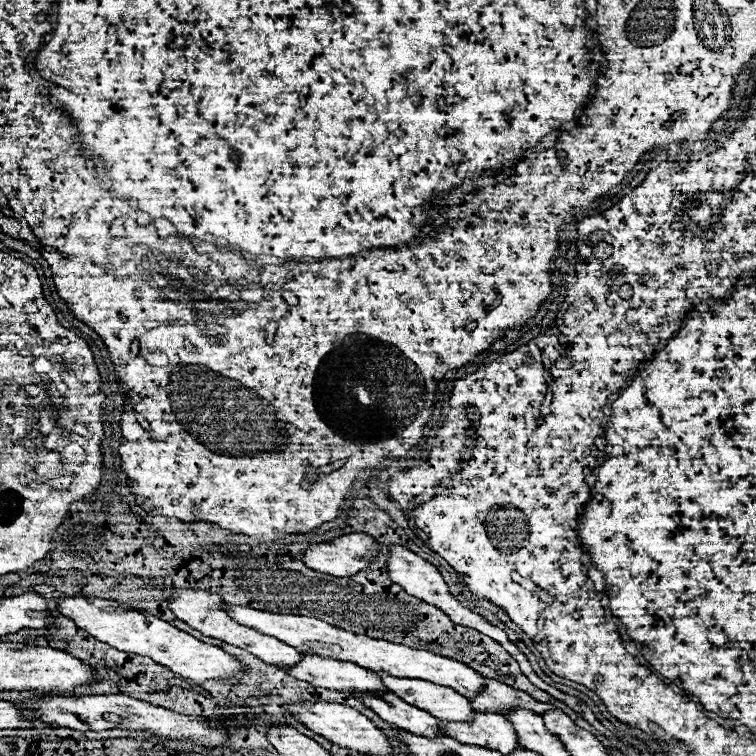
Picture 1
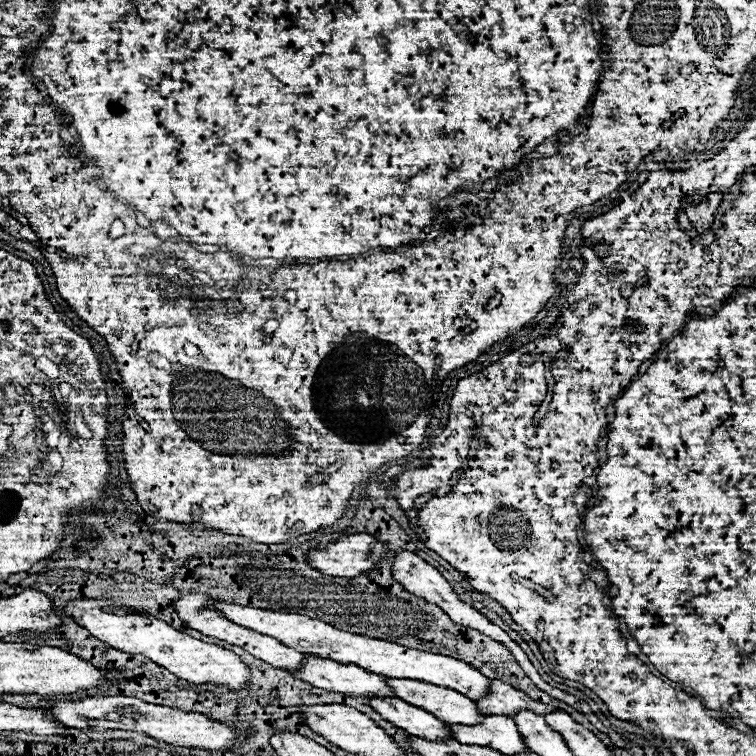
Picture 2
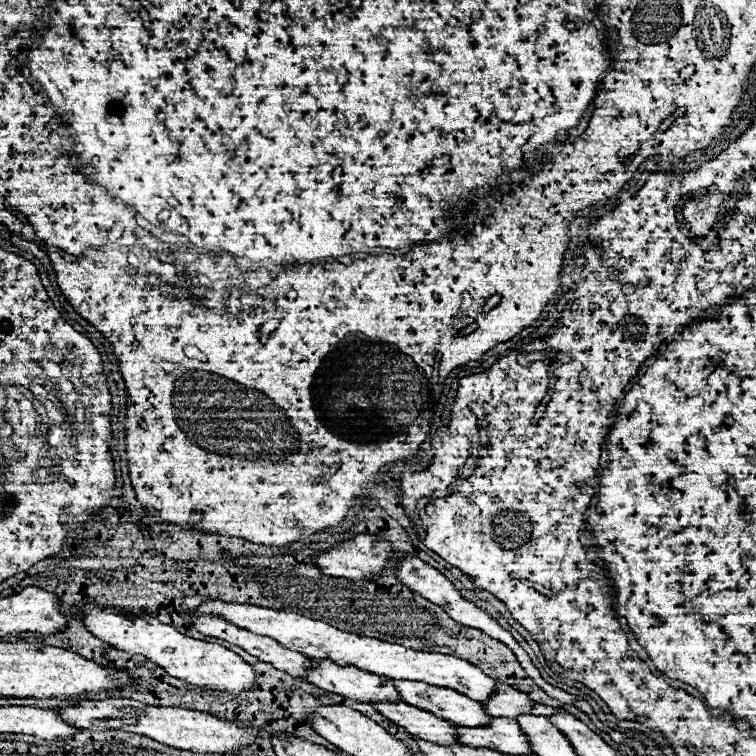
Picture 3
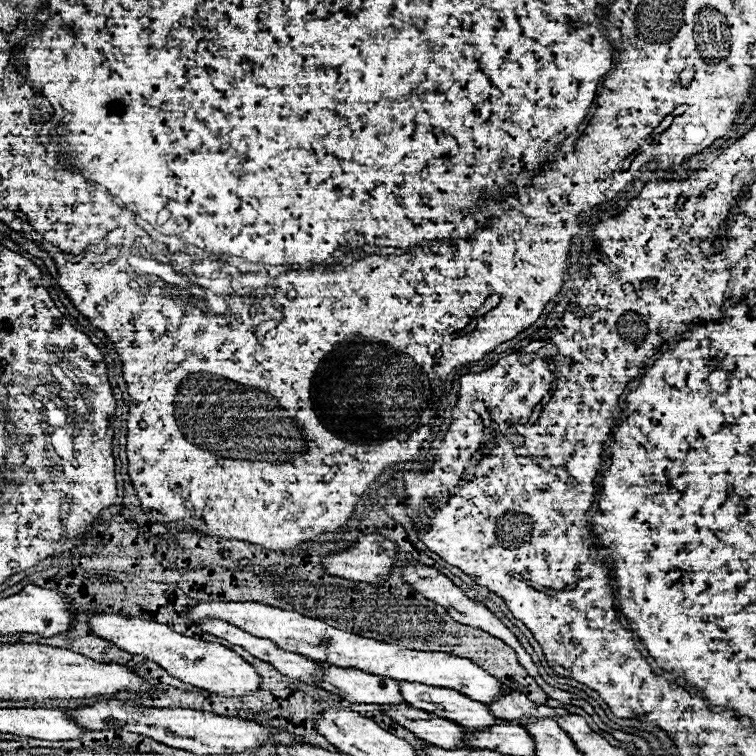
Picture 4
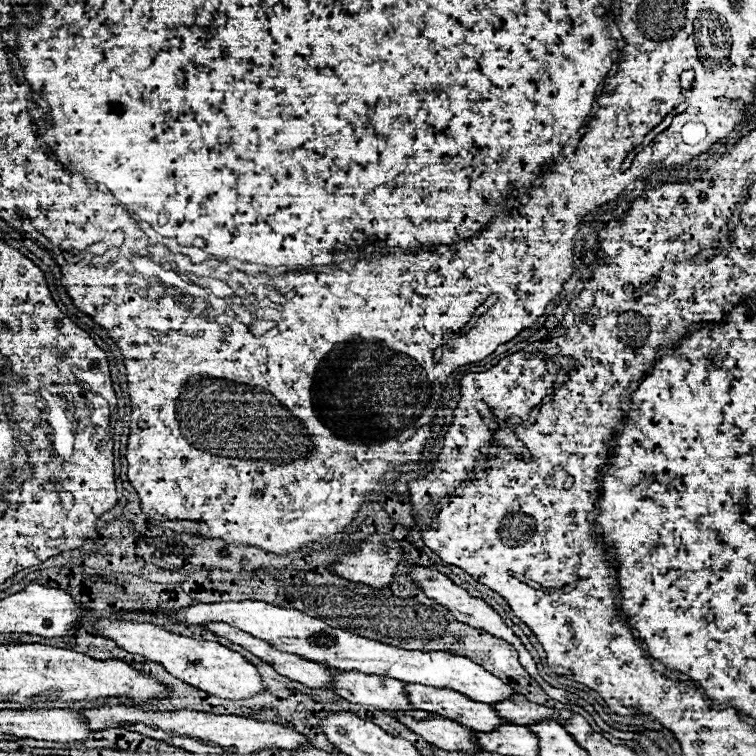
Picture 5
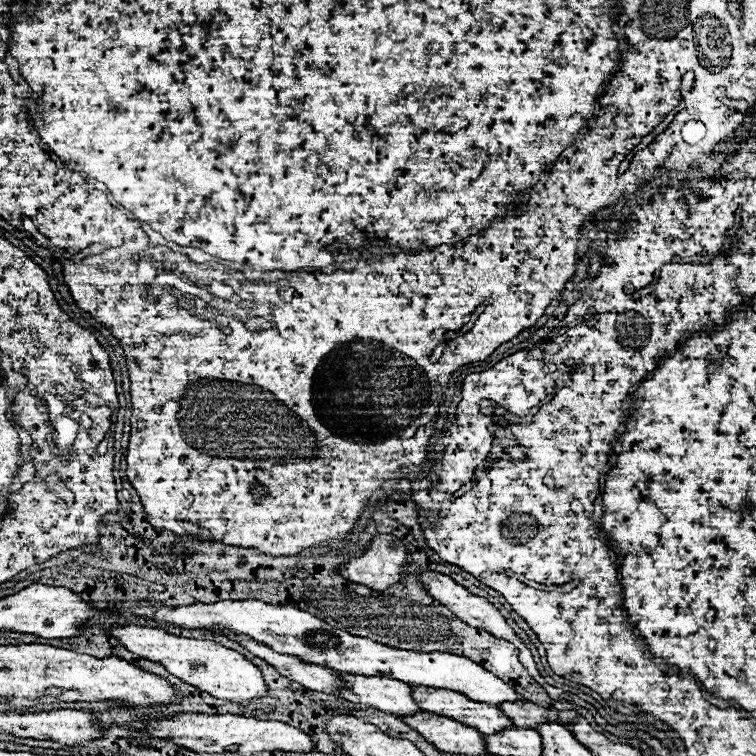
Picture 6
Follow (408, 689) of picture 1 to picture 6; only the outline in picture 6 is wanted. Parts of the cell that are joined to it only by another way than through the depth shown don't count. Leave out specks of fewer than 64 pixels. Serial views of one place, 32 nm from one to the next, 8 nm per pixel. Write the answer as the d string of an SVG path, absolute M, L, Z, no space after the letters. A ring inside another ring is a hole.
M416 686L414 698L416 698L416 702L420 702L420 708L424 708L426 712L444 714L444 716L456 718L458 722L464 722L468 726L476 726L476 730L480 730L480 734L492 736L492 734L498 734L512 726L512 720L498 706L474 702L454 690Z

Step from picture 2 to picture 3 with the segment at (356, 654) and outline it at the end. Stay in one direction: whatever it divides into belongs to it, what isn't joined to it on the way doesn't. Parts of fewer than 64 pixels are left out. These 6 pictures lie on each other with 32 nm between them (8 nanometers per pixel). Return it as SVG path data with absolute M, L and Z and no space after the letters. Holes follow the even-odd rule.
M204 602L196 608L194 616L214 614L220 616L244 630L250 630L258 636L268 636L276 640L280 646L300 652L314 660L332 660L338 666L356 666L360 670L386 676L392 680L414 680L414 682L428 682L432 686L448 686L452 690L460 690L460 694L468 694L468 698L476 698L478 702L486 702L496 694L496 680L486 676L478 666L450 656L450 654L436 654L436 652L422 652L404 648L400 644L382 642L376 638L366 638L350 632L342 632L322 620L312 620L296 612L282 612L272 610L256 604L234 604L234 602Z

